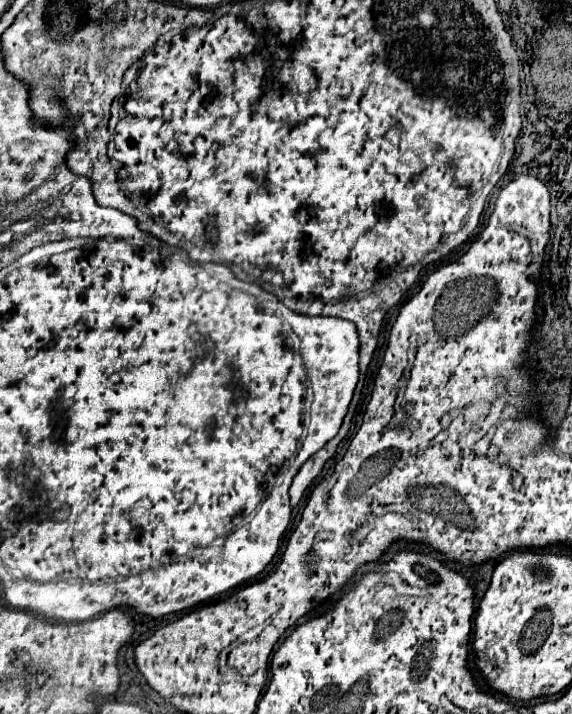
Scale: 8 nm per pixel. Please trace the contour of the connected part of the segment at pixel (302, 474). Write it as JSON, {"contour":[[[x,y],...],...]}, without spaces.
{"contour":[[[346,427],[330,441],[330,445],[328,445],[324,451],[318,451],[312,459],[308,459],[308,463],[304,463],[304,467],[300,467],[300,471],[296,473],[296,477],[294,477],[292,485],[290,485],[290,505],[292,505],[292,507],[296,507],[296,503],[302,499],[304,491],[308,489],[308,485],[310,485],[310,483],[314,481],[314,477],[322,471],[324,463],[334,455],[334,451],[336,451],[338,443],[344,439],[344,435],[346,435]]]}

